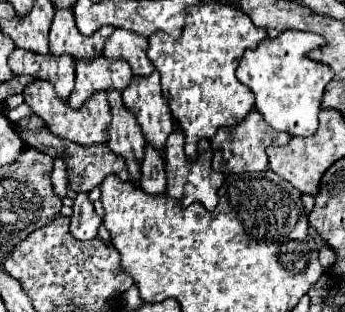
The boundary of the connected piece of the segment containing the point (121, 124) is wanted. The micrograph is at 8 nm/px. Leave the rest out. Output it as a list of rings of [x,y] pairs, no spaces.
[[[108,92],[110,112],[112,112],[112,124],[110,124],[110,144],[108,148],[126,160],[130,182],[140,182],[140,166],[144,160],[144,136],[138,128],[138,122],[134,116],[130,116],[122,104],[122,96],[118,92]]]

